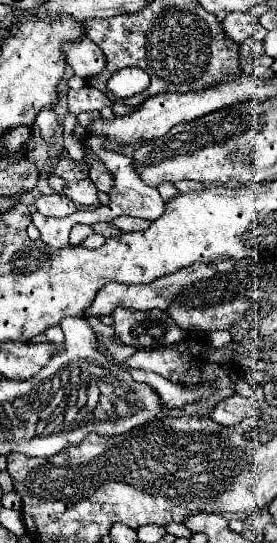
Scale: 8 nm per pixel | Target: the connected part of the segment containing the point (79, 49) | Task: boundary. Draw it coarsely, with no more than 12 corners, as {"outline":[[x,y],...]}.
{"outline":[[88,38],[66,44],[66,60],[80,78],[106,66],[102,50]]}

